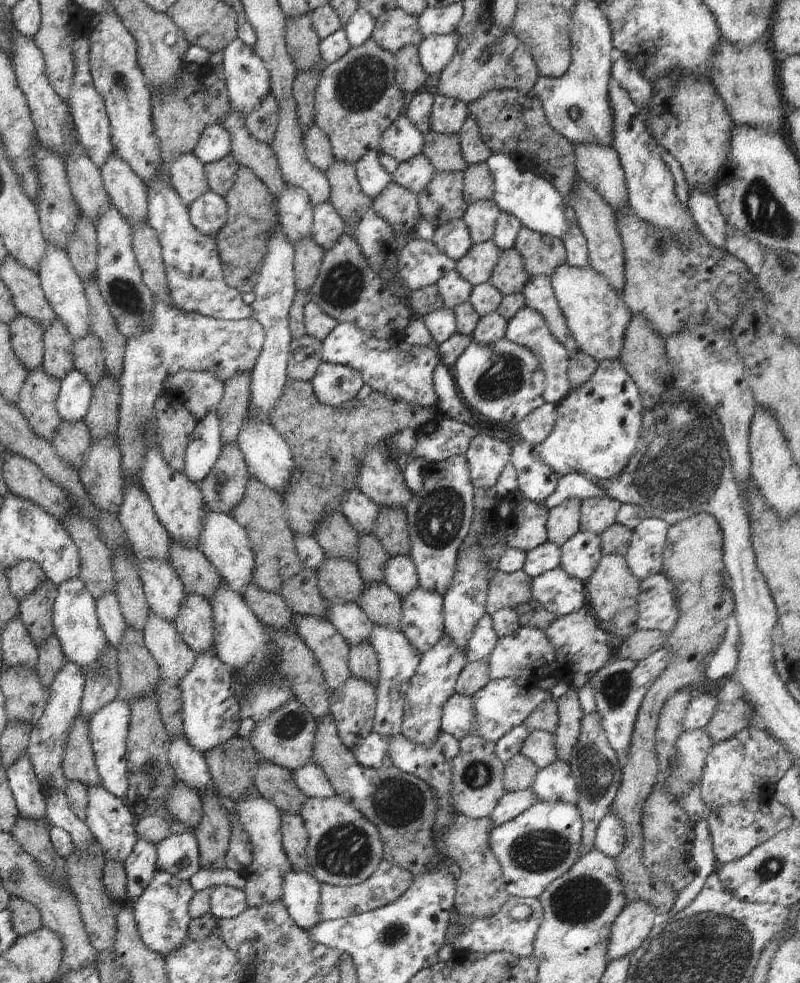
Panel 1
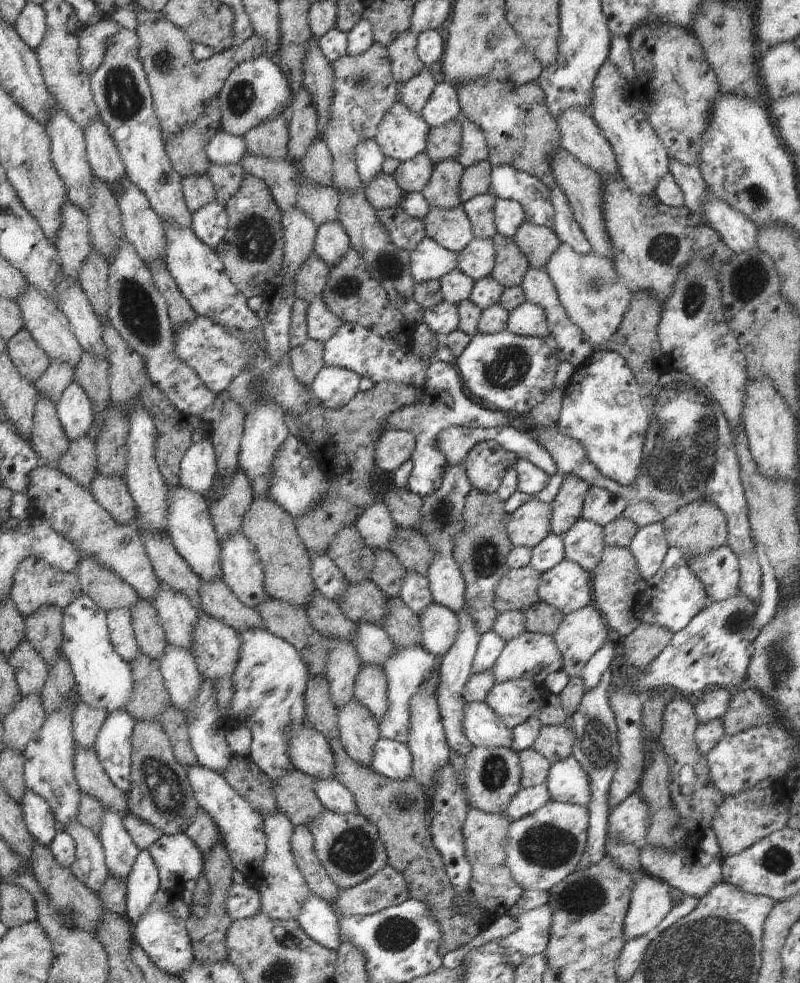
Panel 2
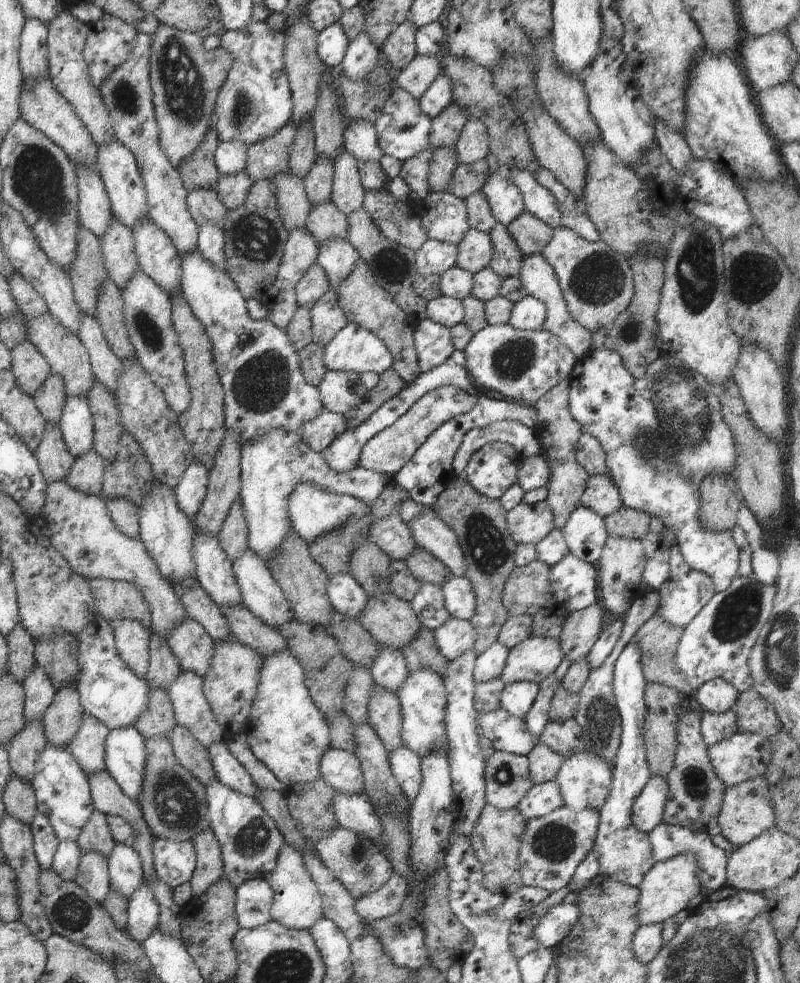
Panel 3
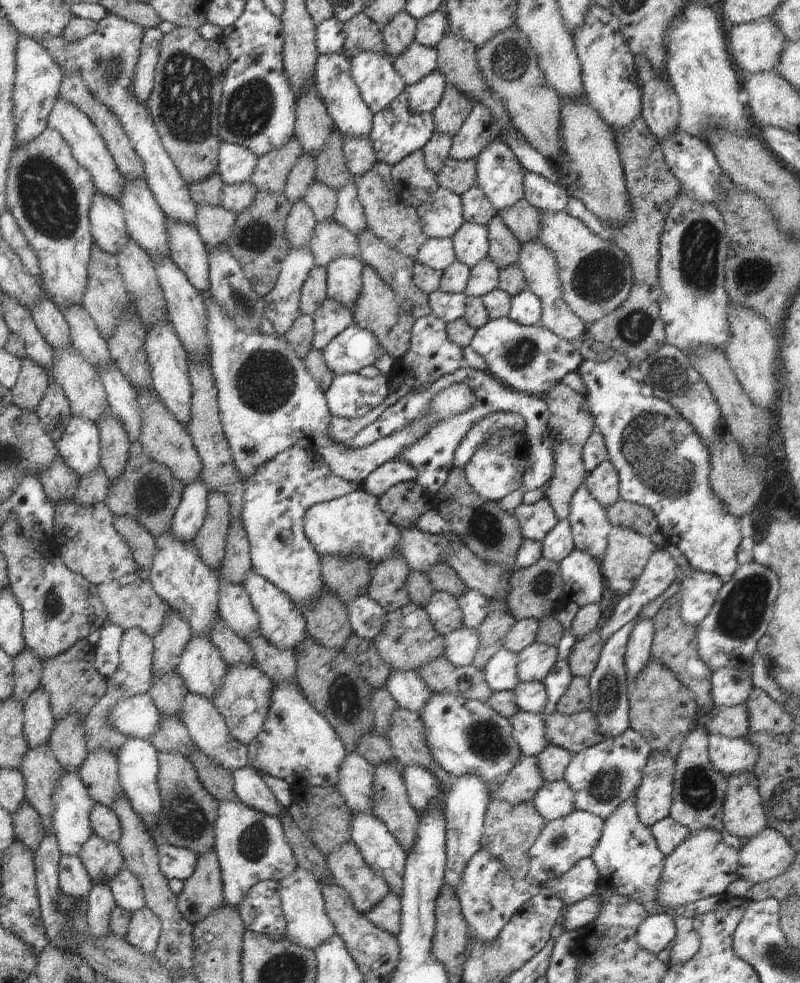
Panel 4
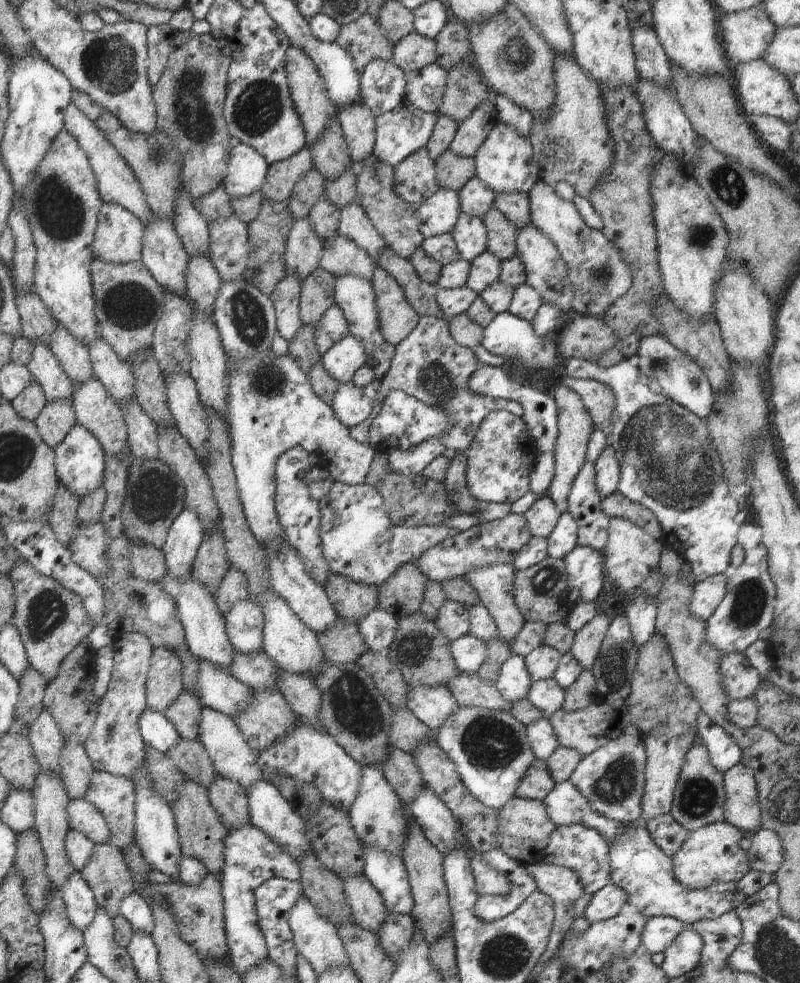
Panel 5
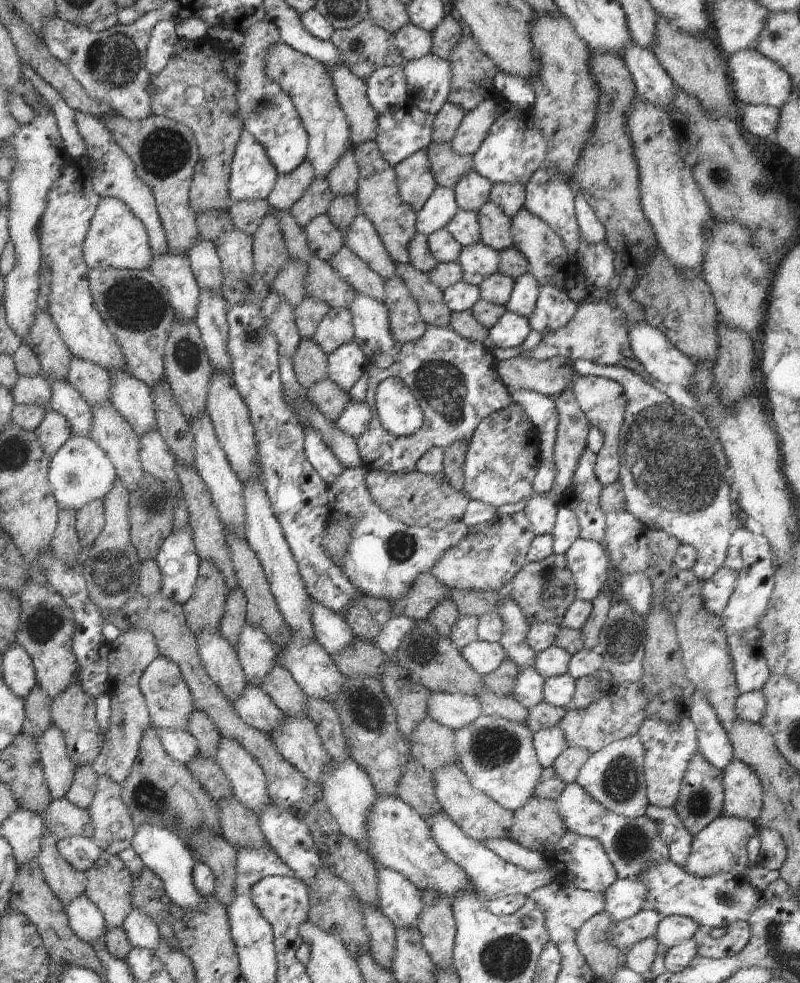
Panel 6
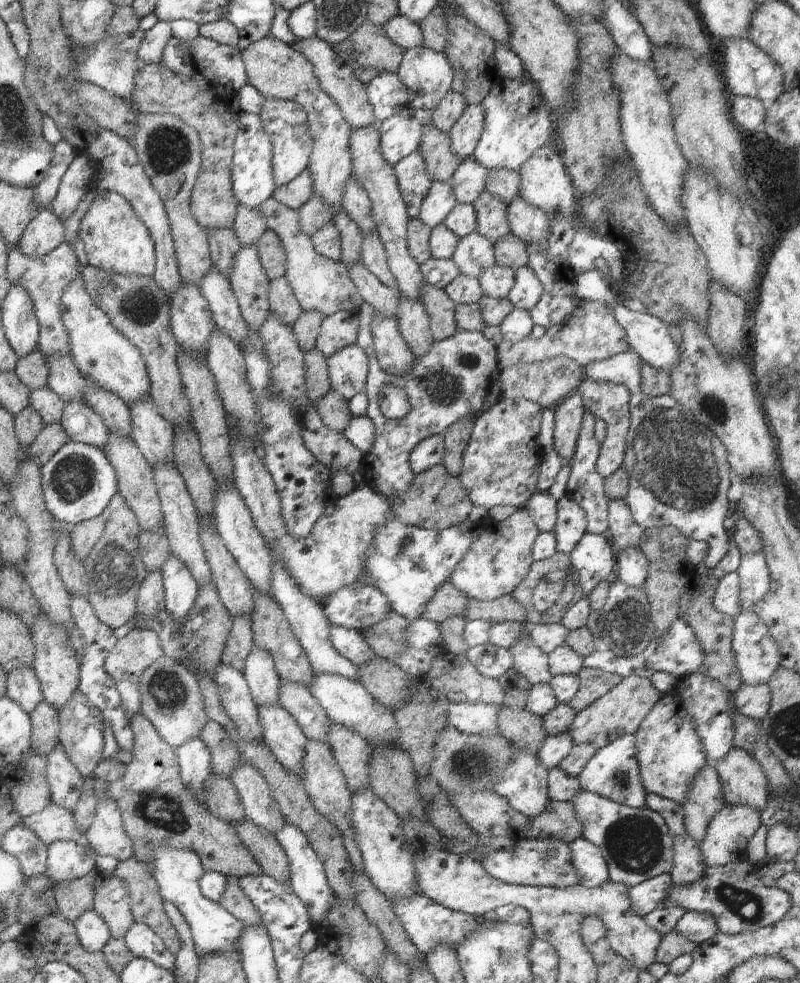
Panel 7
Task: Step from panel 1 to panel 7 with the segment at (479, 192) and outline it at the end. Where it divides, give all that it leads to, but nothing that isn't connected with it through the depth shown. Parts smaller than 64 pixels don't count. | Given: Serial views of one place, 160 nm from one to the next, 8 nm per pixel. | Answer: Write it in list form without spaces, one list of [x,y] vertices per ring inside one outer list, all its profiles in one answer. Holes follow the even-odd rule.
[[[432,124],[424,127],[418,151],[423,156],[425,170],[432,181],[450,183],[456,167],[463,161],[452,152],[449,133]]]

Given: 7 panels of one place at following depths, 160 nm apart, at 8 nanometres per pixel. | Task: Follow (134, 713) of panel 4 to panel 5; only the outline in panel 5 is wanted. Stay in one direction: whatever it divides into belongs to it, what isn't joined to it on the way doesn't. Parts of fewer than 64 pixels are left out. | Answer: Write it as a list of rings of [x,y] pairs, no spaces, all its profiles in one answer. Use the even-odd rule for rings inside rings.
[[[152,709],[146,710],[138,719],[138,728],[145,744],[160,752],[167,753],[175,747],[181,736],[172,723],[162,714]]]

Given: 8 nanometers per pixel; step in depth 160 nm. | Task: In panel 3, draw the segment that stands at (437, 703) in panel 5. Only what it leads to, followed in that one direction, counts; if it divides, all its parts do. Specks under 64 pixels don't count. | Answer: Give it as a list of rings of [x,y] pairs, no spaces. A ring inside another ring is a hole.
[[[389,647],[379,649],[369,671],[376,686],[385,688],[395,695],[410,674],[402,652]]]

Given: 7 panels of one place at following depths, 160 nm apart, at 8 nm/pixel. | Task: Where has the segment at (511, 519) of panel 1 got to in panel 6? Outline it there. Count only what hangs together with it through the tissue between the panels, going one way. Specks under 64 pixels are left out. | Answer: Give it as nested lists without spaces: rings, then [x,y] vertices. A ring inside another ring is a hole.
[[[536,495],[528,498],[523,511],[536,535],[550,535],[556,522],[557,510],[558,505],[552,495]]]

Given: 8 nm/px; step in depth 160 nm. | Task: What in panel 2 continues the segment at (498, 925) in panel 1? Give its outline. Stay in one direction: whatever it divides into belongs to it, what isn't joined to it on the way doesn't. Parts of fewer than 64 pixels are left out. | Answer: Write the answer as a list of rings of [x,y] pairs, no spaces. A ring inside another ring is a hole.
[[[546,904],[530,909],[518,917],[515,932],[503,938],[503,945],[509,952],[518,951],[525,957],[543,953],[549,942],[549,930],[553,919],[553,910]]]

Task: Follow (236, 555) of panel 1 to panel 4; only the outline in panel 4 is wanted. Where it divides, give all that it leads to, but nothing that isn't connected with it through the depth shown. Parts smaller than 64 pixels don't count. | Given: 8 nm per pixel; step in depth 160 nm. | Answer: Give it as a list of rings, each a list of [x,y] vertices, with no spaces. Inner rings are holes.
[[[253,568],[247,572],[244,584],[250,602],[259,616],[260,634],[278,650],[294,652],[295,648],[307,637],[306,621],[300,610],[279,588],[269,580],[254,572]]]

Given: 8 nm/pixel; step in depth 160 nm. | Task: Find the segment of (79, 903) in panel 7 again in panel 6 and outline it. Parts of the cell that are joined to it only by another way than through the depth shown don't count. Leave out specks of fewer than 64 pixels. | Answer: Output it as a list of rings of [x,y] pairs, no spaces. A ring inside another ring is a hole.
[[[44,828],[44,830],[45,835],[41,840],[41,851],[36,858],[36,861],[42,869],[46,884],[48,884],[52,889],[52,892],[60,899],[63,906],[66,906],[69,905],[77,896],[85,894],[87,876],[86,873],[70,866],[70,864],[60,856],[60,853],[56,848],[58,840],[56,840],[53,835],[50,835],[46,828]]]

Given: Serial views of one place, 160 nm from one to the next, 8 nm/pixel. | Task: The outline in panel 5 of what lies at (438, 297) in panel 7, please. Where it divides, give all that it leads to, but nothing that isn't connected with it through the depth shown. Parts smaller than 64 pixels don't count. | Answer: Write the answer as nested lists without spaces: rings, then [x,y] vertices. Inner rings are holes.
[[[386,247],[376,265],[389,272],[400,285],[407,301],[420,317],[444,319],[436,300],[436,285],[424,282],[416,272],[409,259],[402,258],[392,249]]]

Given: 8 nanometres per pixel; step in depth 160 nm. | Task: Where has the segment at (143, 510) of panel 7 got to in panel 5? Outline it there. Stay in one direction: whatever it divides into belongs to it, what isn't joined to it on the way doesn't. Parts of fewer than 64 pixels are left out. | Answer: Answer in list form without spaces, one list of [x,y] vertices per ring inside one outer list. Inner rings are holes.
[[[95,376],[85,381],[84,384],[74,383],[71,405],[77,418],[77,424],[86,428],[88,432],[91,432],[98,439],[108,457],[123,461],[125,465],[128,465],[129,470],[133,456],[129,447],[127,426],[123,419],[123,412],[111,399],[102,383]]]

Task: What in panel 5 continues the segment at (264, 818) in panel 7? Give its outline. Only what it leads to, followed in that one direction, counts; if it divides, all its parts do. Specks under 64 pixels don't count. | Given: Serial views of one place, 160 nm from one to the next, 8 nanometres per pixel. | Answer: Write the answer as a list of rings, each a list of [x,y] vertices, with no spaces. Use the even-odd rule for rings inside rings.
[[[202,706],[198,732],[199,740],[204,745],[218,775],[238,783],[245,789],[264,779],[256,750],[248,746],[247,740],[228,715]]]

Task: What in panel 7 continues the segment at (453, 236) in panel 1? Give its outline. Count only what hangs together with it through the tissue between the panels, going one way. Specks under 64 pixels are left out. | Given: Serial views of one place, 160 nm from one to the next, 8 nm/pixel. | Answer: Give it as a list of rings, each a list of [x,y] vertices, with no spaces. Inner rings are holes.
[[[433,181],[422,201],[419,219],[433,229],[444,222],[456,203],[456,195],[450,183]]]

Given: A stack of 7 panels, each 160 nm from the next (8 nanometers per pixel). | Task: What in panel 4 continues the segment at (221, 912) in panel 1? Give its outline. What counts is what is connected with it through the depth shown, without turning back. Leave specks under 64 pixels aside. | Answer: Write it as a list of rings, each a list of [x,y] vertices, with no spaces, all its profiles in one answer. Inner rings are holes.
[[[260,881],[252,886],[240,903],[239,915],[246,930],[274,938],[284,937],[287,924],[281,907],[278,882]]]

